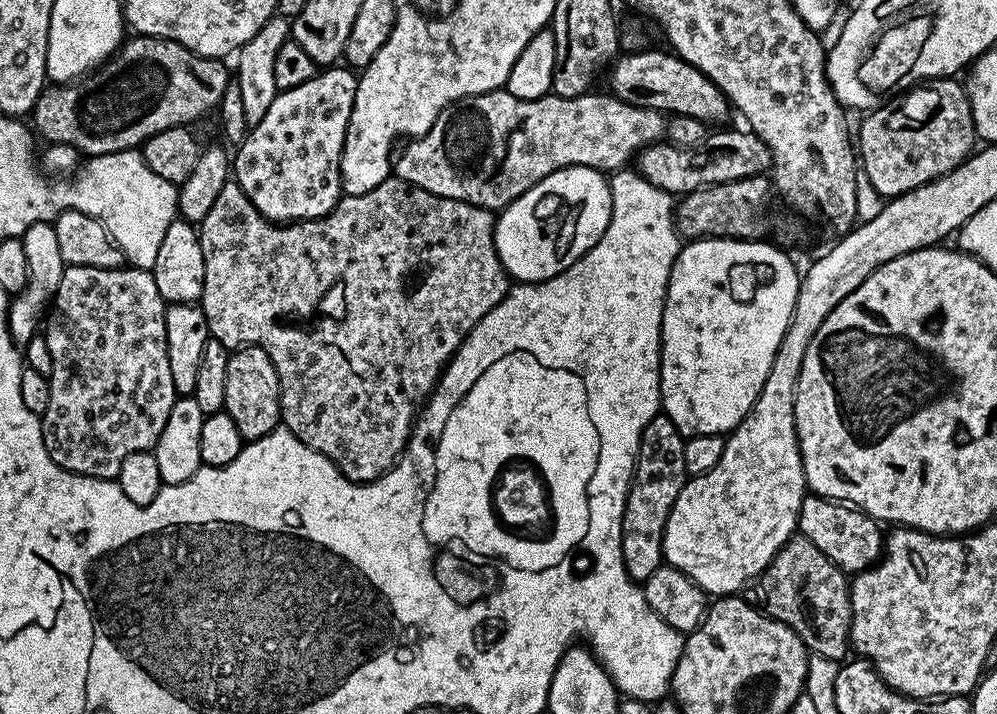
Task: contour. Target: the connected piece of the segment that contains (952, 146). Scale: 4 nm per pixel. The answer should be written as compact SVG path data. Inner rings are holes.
M941 78L927 86L913 87L881 103L861 119L864 121L860 124L860 140L858 136L858 160L880 196L900 196L929 184L954 171L972 155L978 144L976 123L965 85L958 81Z

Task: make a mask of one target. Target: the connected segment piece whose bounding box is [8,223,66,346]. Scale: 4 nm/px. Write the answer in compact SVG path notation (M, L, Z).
M51 223L30 226L25 230L22 239L26 250L28 281L24 289L11 297L8 306L8 332L17 346L28 344L30 338L37 335L45 319L46 309L51 305L52 297L58 290L58 282L62 282L62 274L66 267L62 250L58 250L58 234Z

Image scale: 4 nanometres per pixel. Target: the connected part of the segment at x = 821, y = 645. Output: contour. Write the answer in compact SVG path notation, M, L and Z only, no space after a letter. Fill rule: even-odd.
M794 534L781 546L778 554L774 554L766 570L756 577L750 591L751 599L760 611L790 626L790 630L802 638L809 653L816 655L817 652L824 660L840 662L850 652L852 607L849 587L849 577L839 566L830 562L814 542Z

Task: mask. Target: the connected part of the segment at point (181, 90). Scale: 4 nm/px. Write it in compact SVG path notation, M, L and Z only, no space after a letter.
M136 34L131 38L125 39L114 55L91 74L67 84L45 87L41 92L30 120L34 128L36 123L35 131L40 131L48 144L65 144L85 157L136 150L158 130L192 126L199 116L219 108L230 79L229 65L227 68L223 59L198 56L186 46L158 36Z

